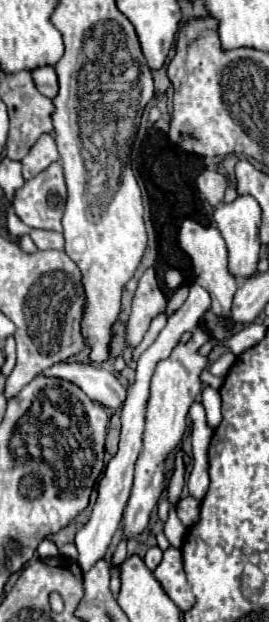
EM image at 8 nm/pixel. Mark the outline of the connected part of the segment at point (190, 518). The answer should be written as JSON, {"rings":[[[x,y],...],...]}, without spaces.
{"rings":[[[190,499],[178,501],[178,517],[186,527],[198,521],[198,513],[200,513],[200,501],[190,501]]]}

